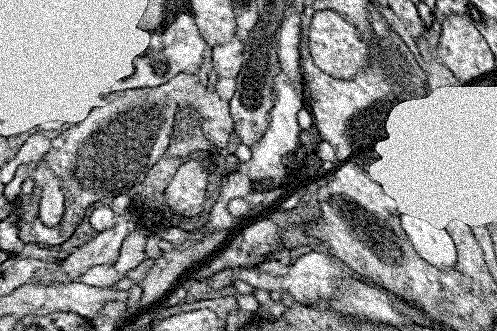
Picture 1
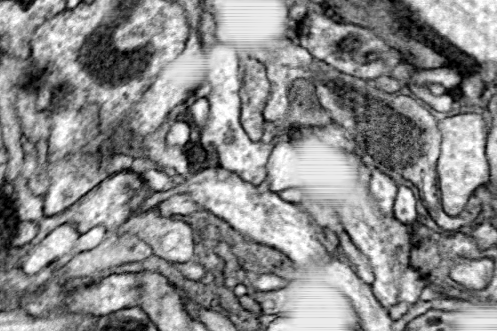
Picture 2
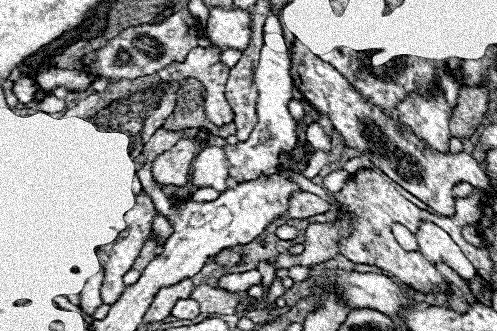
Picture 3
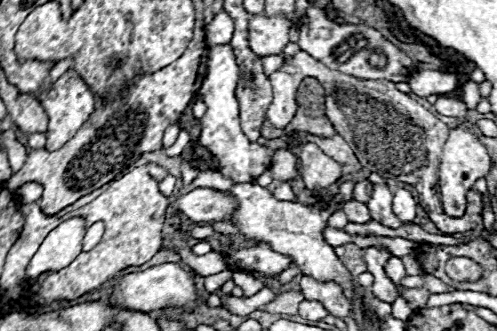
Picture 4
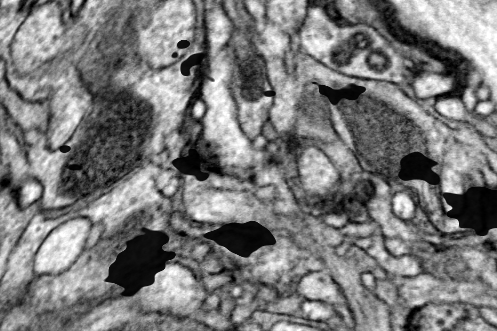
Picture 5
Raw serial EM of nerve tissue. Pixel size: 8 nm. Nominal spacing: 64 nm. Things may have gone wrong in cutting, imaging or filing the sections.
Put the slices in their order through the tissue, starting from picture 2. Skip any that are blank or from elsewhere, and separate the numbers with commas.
2, 3, 4, 5, 1

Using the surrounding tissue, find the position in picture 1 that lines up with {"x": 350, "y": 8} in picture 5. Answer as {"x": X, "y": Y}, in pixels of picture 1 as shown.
{"x": 150, "y": 15}

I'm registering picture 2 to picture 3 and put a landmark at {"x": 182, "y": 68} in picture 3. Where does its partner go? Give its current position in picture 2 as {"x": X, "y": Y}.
{"x": 314, "y": 68}

